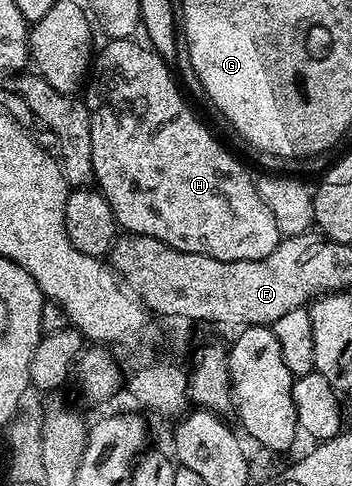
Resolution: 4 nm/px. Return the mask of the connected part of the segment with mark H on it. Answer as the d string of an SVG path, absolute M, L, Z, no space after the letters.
M134 38L129 39L107 39L104 47L98 48L93 59L93 70L85 83L85 102L87 112L91 114L91 136L93 145L93 173L97 190L103 194L105 201L115 214L115 222L124 232L133 234L147 234L156 238L157 241L168 243L173 249L183 250L185 253L207 254L219 261L257 261L258 258L268 257L281 240L277 221L273 221L273 213L269 213L265 201L257 197L255 179L250 175L217 140L211 136L211 131L195 116L195 111L183 100L175 79L171 76L172 68L163 60L156 51L149 48L142 48Z

